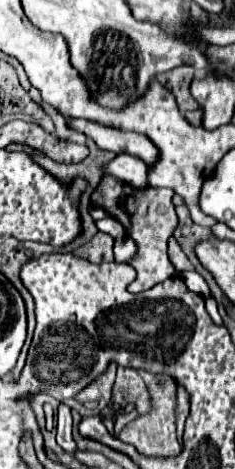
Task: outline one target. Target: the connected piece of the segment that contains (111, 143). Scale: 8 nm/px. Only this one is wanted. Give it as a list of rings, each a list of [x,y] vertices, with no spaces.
[[[73,118],[69,120],[69,126],[93,138],[95,144],[103,150],[111,150],[115,154],[121,154],[121,152],[133,154],[141,158],[147,166],[153,166],[153,162],[157,160],[157,146],[153,146],[153,142],[149,142],[149,138],[145,138],[143,134],[115,130],[85,118]]]

